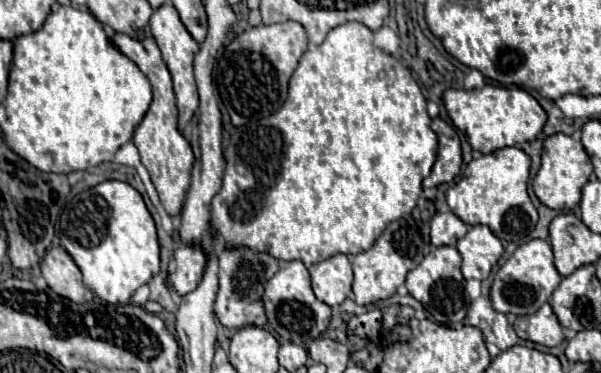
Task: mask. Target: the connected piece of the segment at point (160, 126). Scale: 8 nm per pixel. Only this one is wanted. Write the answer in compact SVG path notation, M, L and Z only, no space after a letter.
M115 33L113 43L119 47L119 51L123 55L127 55L141 69L141 73L151 83L153 103L151 103L147 115L143 117L141 125L135 129L133 141L135 141L135 145L139 149L141 163L149 171L151 183L153 183L153 187L155 187L155 191L159 195L159 201L161 201L163 209L169 215L177 215L181 211L181 207L183 207L185 193L187 193L189 183L191 183L191 169L193 169L193 163L195 163L195 155L193 155L191 145L185 139L185 135L179 133L179 129L177 129L177 107L175 107L175 95L173 95L169 69L163 63L159 47L155 45L155 41L151 37L131 39L129 35Z

